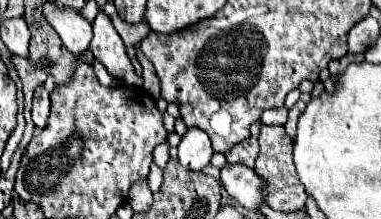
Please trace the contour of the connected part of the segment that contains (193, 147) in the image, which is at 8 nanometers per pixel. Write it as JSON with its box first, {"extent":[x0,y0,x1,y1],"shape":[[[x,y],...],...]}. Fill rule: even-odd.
{"extent":[178,129,214,171],"shape":[[[188,129],[184,133],[178,145],[178,161],[184,169],[202,171],[206,165],[210,165],[212,155],[214,155],[212,143],[202,129]]]}

